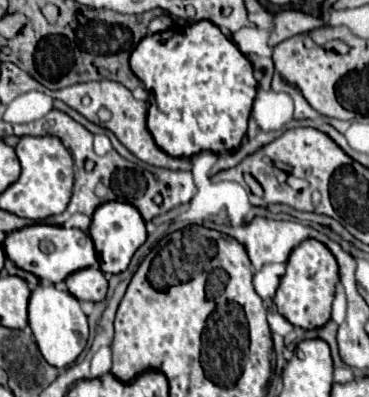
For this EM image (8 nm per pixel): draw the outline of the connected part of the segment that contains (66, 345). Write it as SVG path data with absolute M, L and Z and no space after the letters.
M38 286L28 304L28 324L44 360L56 368L68 368L88 344L88 320L80 302L70 292L60 292L54 286Z

